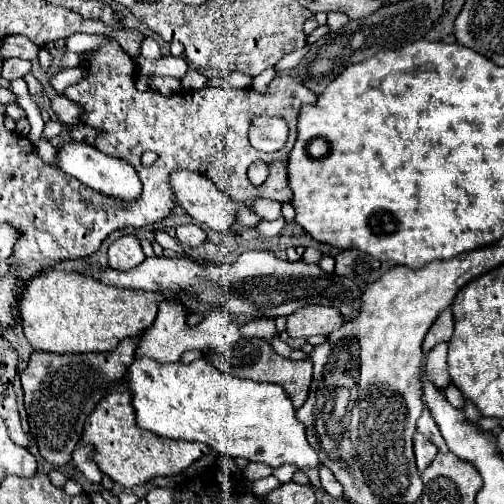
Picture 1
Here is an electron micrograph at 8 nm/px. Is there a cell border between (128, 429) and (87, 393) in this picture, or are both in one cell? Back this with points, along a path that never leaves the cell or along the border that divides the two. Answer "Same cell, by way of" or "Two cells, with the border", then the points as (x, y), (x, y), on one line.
Two cells, with the border (81, 443), (84, 424), (88, 416), (94, 412), (98, 402), (104, 396), (107, 396), (109, 392)

